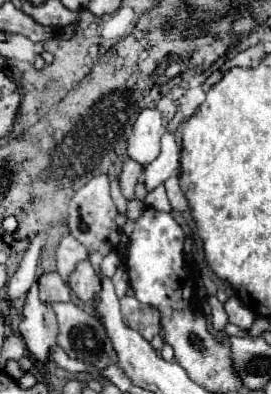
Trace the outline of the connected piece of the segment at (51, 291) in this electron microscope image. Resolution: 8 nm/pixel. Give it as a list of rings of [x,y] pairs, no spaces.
[[[57,271],[43,273],[37,279],[37,285],[39,285],[41,301],[45,301],[45,303],[53,303],[53,301],[65,303],[65,301],[71,301],[71,291],[69,291],[67,283],[59,277]]]

